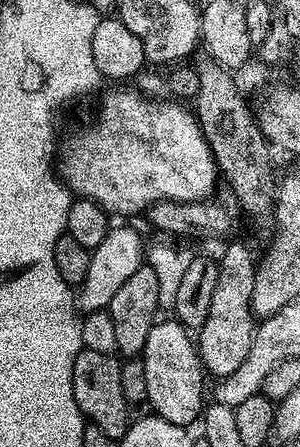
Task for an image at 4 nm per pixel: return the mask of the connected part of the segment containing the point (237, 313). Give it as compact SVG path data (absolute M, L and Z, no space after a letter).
M231 242L224 248L223 255L218 255L217 261L217 288L213 292L213 301L209 303L209 316L205 316L205 324L197 332L199 359L203 361L204 371L210 377L212 374L215 380L237 372L241 360L249 356L257 325L257 319L251 312L256 259L251 259L245 243Z

